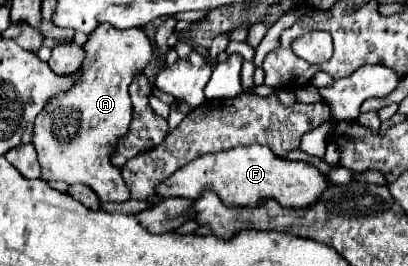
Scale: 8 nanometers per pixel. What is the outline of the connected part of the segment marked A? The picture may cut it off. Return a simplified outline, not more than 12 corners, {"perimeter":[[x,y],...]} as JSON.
{"perimeter":[[101,23],[71,89],[37,115],[43,181],[127,201],[111,163],[129,85],[157,57],[143,29]]}

